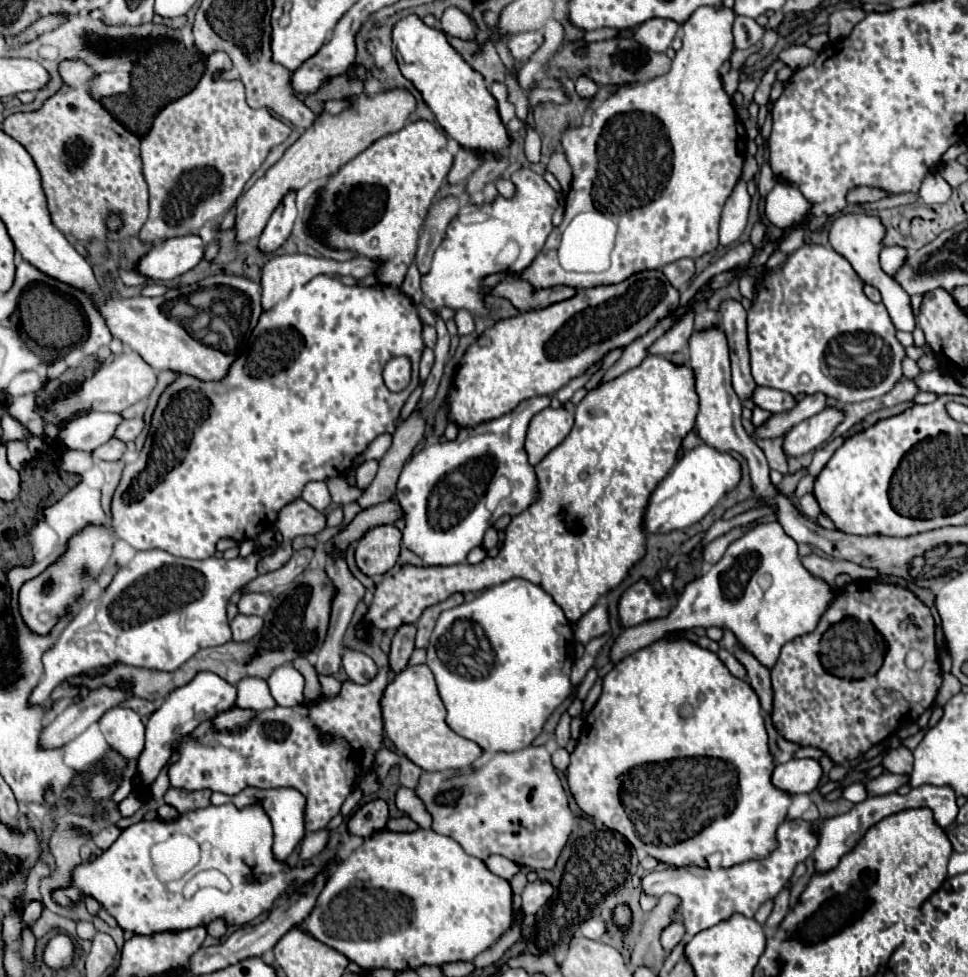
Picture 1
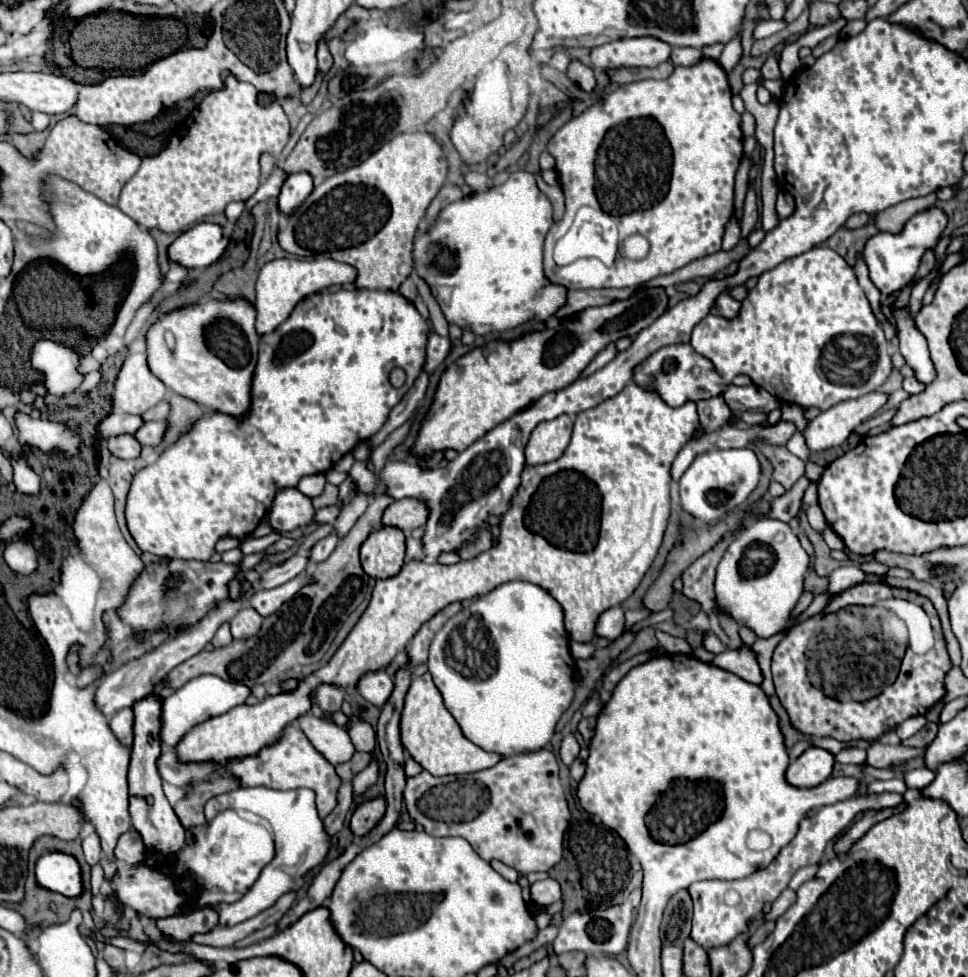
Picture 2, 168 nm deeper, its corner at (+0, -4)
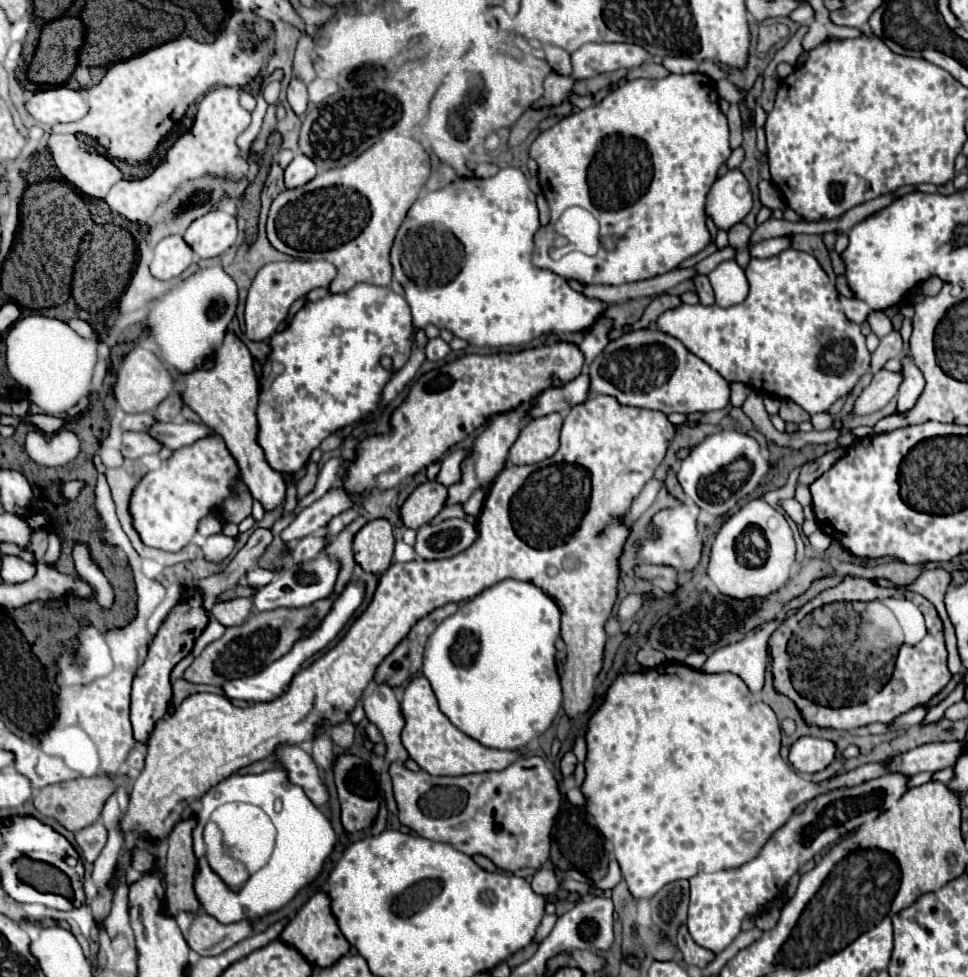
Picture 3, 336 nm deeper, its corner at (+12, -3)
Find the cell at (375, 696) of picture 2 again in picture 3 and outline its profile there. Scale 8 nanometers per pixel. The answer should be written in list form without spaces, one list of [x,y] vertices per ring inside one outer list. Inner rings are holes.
[[[377,686],[369,698],[363,698],[363,708],[367,718],[381,730],[385,738],[385,762],[405,762],[409,758],[407,750],[401,744],[401,730],[405,726],[405,718],[393,690],[389,686]]]

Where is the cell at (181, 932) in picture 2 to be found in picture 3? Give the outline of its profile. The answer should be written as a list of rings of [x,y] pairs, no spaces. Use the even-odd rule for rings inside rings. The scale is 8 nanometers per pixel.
[[[195,814],[185,816],[169,834],[169,852],[165,862],[165,898],[167,898],[167,914],[177,914],[179,910],[195,912],[199,908],[199,900],[193,890],[195,876],[195,854],[191,832],[197,824]]]

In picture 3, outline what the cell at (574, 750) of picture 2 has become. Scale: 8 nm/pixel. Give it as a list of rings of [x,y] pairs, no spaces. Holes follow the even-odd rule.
[[[567,752],[561,760],[561,772],[565,778],[571,778],[573,776],[573,770],[575,770],[575,764],[577,764],[577,758],[573,752]]]

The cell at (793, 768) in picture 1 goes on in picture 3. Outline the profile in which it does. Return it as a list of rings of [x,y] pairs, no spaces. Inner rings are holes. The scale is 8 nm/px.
[[[803,736],[793,744],[789,752],[789,762],[799,772],[813,774],[813,772],[825,770],[835,760],[835,752],[837,752],[835,742],[825,740],[825,738]]]

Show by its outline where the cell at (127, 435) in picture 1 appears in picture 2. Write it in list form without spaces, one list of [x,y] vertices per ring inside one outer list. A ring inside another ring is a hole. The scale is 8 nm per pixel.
[[[149,421],[149,423],[143,423],[137,433],[135,433],[135,439],[143,445],[143,447],[153,447],[161,441],[163,433],[165,433],[165,427],[167,423],[165,421]]]

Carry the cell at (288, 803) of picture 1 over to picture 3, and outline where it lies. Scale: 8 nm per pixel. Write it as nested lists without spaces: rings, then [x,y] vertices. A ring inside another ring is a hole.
[[[283,766],[261,772],[261,774],[233,774],[213,786],[201,800],[195,810],[197,814],[197,826],[193,830],[193,842],[195,842],[195,856],[197,856],[197,872],[195,872],[195,894],[205,908],[207,914],[217,918],[221,924],[233,924],[233,922],[257,922],[259,918],[281,910],[287,902],[295,898],[295,894],[305,888],[323,868],[325,860],[329,858],[337,838],[331,828],[329,818],[313,806],[313,802],[307,798],[301,786],[295,786],[289,782],[289,774]],[[227,802],[249,802],[267,812],[267,816],[275,824],[275,850],[271,860],[255,874],[249,876],[249,880],[239,888],[231,890],[217,872],[211,870],[207,856],[205,856],[205,844],[203,844],[203,828],[209,822],[211,812]]]

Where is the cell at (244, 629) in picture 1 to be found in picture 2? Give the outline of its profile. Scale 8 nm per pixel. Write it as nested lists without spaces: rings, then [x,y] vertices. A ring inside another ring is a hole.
[[[243,607],[233,619],[231,619],[231,635],[233,639],[251,639],[259,633],[263,617],[251,609],[251,607]]]

